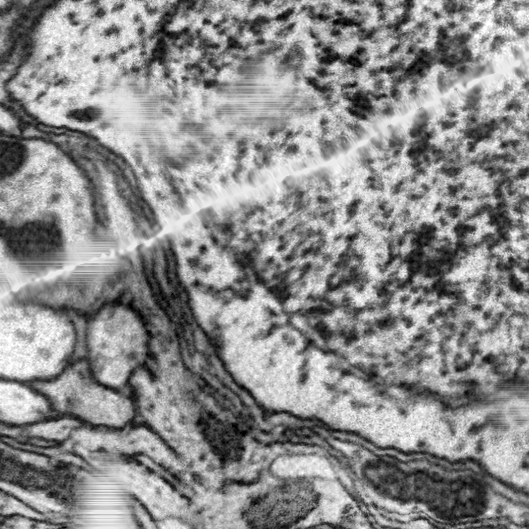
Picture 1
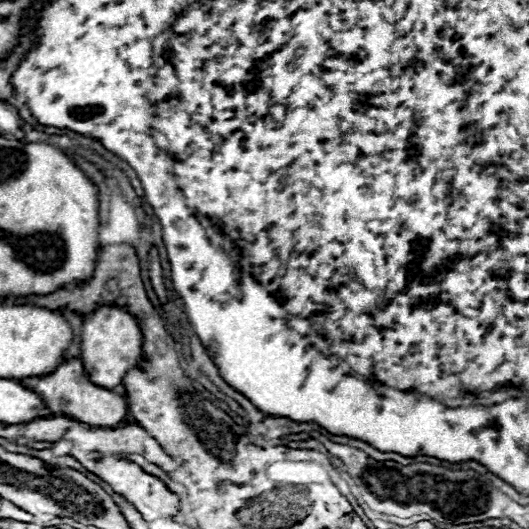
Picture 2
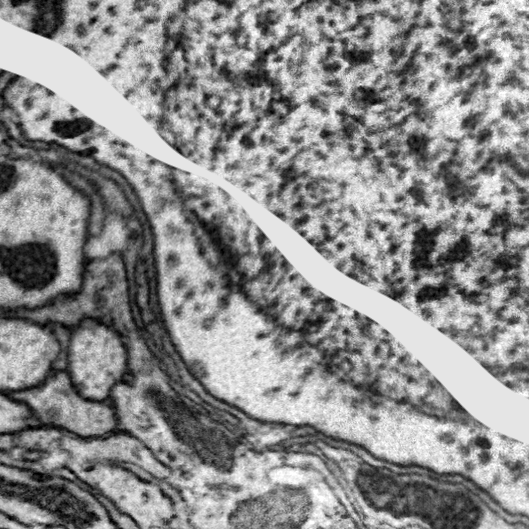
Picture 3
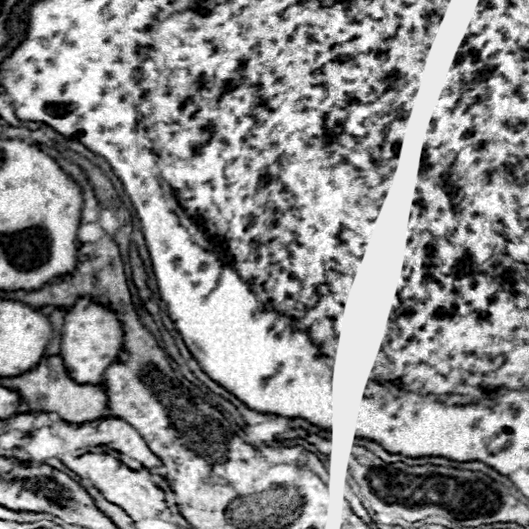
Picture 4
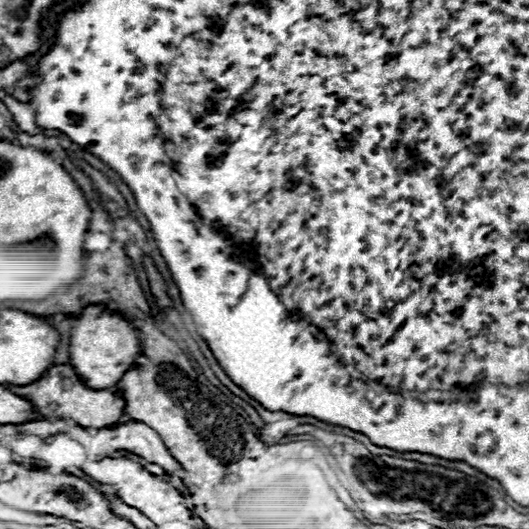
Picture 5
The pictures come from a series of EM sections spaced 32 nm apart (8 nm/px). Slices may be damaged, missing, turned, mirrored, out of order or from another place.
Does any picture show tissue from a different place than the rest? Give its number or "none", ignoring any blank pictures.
none

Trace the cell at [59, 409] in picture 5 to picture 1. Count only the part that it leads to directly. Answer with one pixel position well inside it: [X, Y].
[74, 393]

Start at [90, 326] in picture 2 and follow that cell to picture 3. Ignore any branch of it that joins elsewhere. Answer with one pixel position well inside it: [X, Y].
[98, 357]

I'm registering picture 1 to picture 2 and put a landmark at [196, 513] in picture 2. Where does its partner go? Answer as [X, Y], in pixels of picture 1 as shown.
[203, 515]

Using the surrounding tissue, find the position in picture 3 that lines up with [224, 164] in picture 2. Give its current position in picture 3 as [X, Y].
[227, 160]

